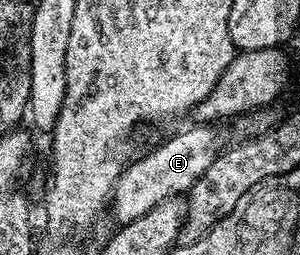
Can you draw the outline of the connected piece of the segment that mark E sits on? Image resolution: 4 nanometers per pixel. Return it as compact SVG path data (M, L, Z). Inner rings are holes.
M213 125L192 126L163 140L154 151L147 152L142 159L135 160L130 167L128 164L122 170L111 200L111 215L118 224L130 223L143 217L143 213L151 213L159 201L184 196L193 188L195 181L207 173L211 161L215 161L219 153L218 128Z

